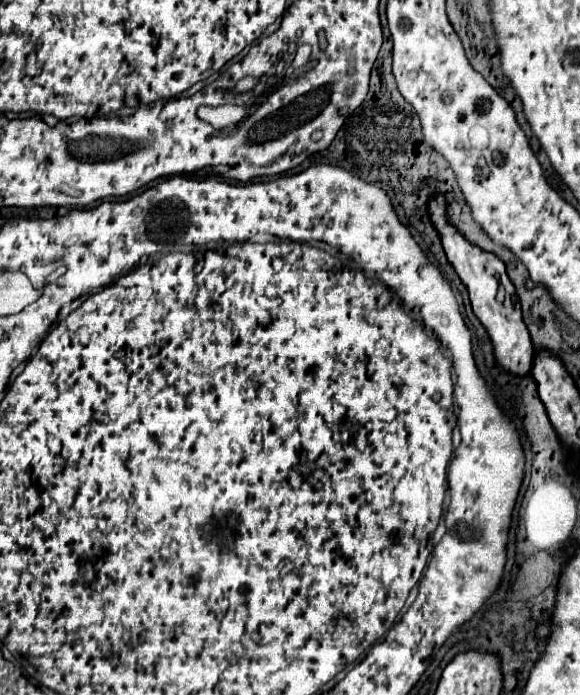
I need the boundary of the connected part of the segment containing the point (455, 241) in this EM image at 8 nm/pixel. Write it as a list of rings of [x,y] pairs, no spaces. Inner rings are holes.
[[[433,199],[433,203],[429,203],[429,213],[433,217],[433,223],[437,223],[437,227],[441,227],[445,255],[469,291],[473,313],[477,315],[477,319],[481,321],[481,325],[485,327],[485,331],[491,339],[495,363],[503,371],[507,371],[515,377],[529,377],[531,369],[533,369],[535,349],[533,349],[529,331],[521,319],[521,305],[515,295],[515,287],[505,273],[503,261],[497,259],[495,255],[489,255],[487,251],[481,251],[479,247],[473,247],[467,239],[461,239],[461,235],[457,235],[457,231],[453,231],[453,227],[449,227],[449,223],[445,223],[445,207],[441,207],[441,199]]]

